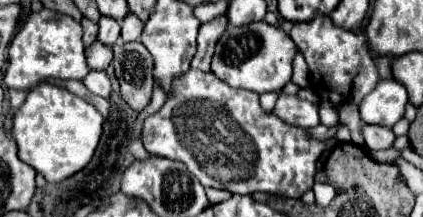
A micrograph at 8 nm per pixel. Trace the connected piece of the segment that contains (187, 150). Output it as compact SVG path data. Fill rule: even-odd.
M189 69L185 75L181 75L181 79L177 79L177 87L173 87L173 95L167 97L165 105L143 121L141 141L151 155L183 161L205 187L225 189L239 195L263 191L293 199L299 199L313 187L315 161L325 149L331 149L335 145L335 141L331 139L313 141L307 137L305 129L283 123L275 113L267 115L259 105L257 93L229 87L211 71L205 73L197 69Z

